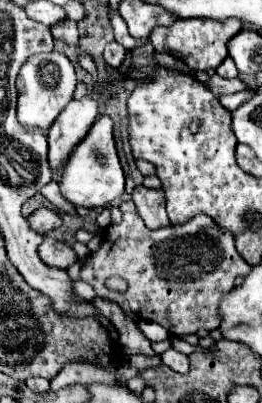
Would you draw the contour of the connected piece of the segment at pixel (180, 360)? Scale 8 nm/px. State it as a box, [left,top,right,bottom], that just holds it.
[161,348,189,372]

